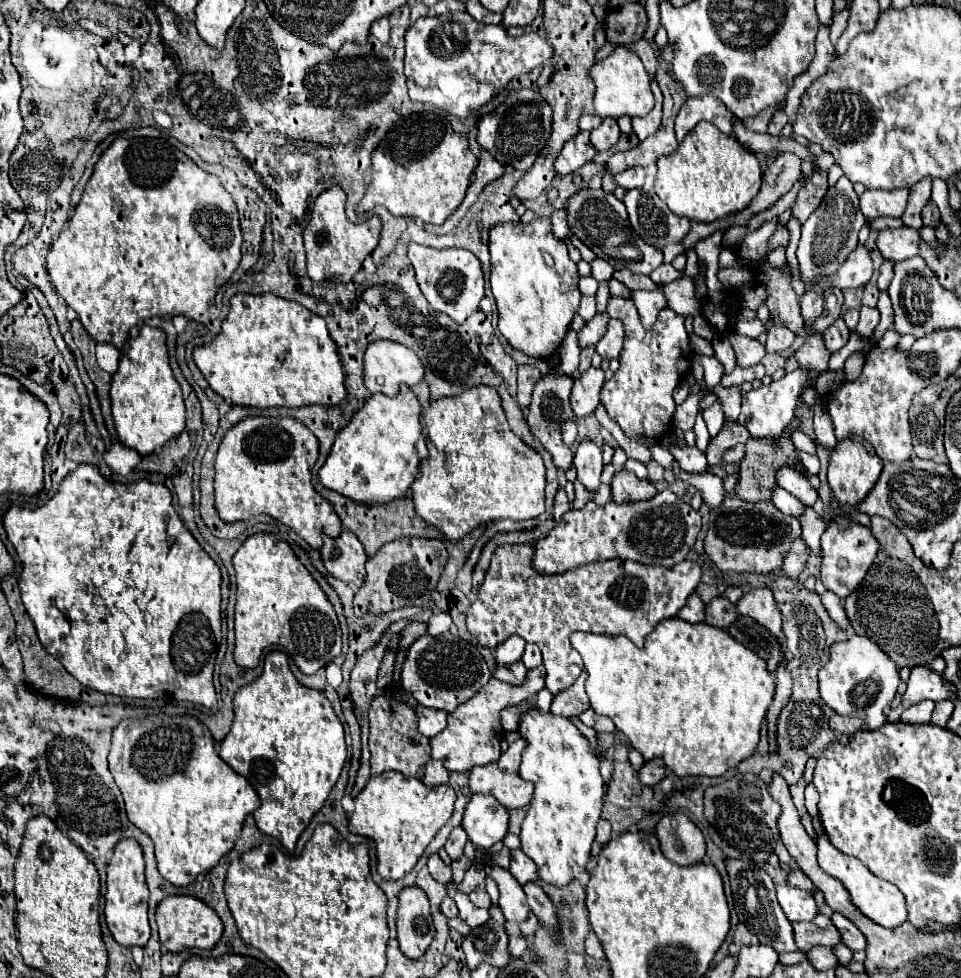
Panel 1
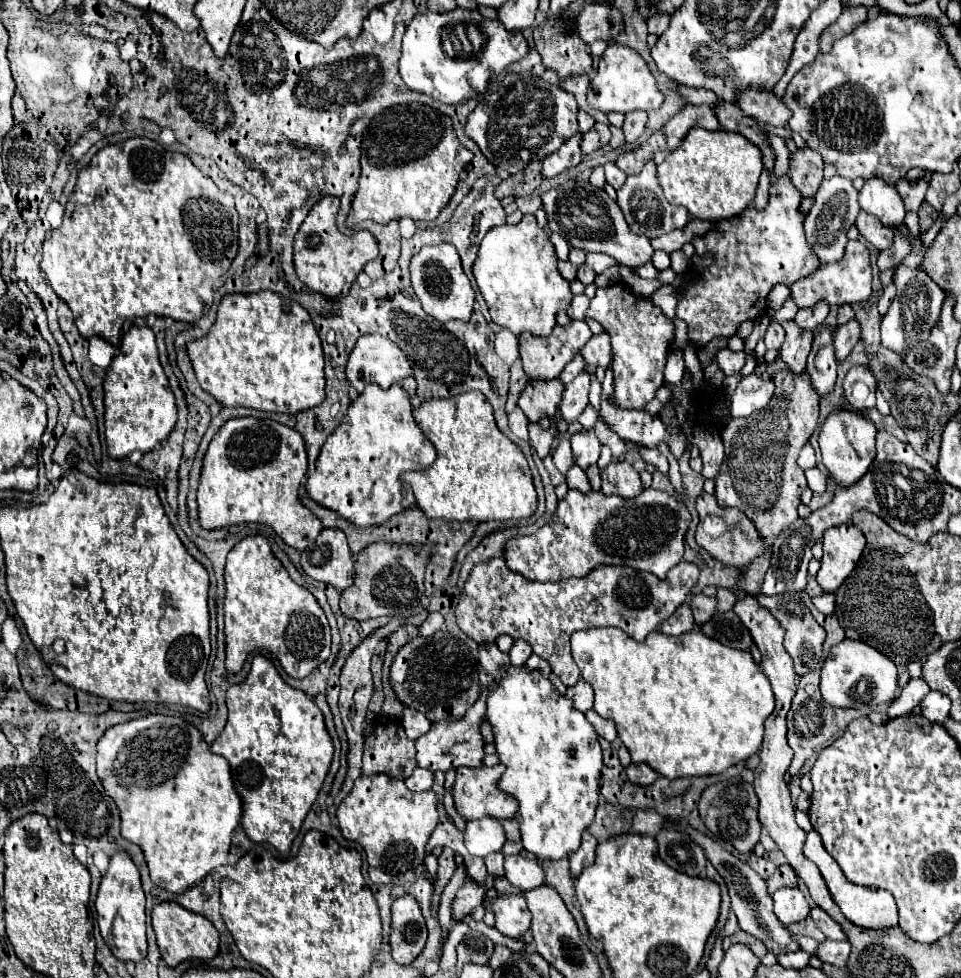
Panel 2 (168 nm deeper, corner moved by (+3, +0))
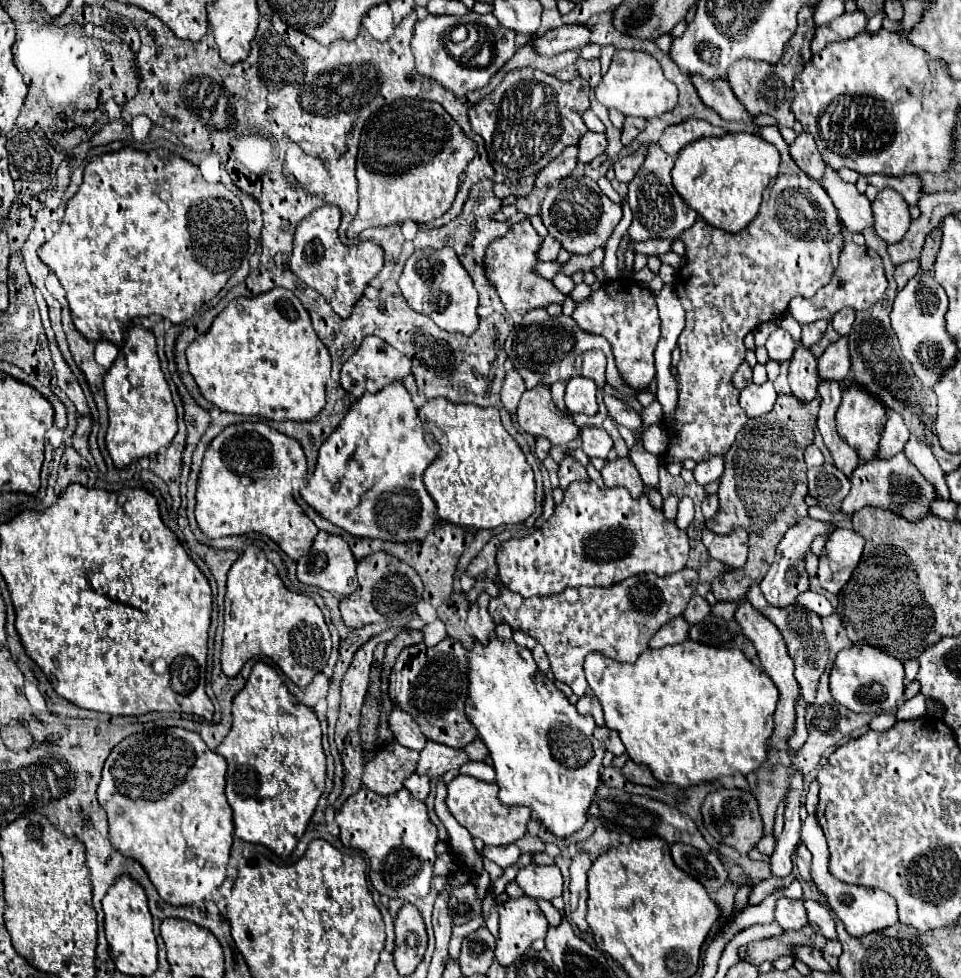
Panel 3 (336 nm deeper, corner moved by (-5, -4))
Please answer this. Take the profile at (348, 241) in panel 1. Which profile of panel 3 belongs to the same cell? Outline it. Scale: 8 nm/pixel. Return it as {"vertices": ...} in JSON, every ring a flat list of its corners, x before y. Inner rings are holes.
{"vertices":[[322,206,304,218,294,234,294,250,290,258,290,270,318,294,322,294,336,314,348,318,352,306,362,296,366,284,382,270,384,252,372,240,360,242,358,246,346,246,338,238,340,210,336,206]]}

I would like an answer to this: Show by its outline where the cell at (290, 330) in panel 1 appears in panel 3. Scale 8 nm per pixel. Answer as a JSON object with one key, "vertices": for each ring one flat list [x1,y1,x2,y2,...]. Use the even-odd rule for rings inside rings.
{"vertices":[[274,288,254,298,234,298,216,318,210,330,186,348,188,368,202,396,224,412,262,416,270,420,312,420,324,408,324,386,330,378,328,348,316,336,308,310,286,288]]}

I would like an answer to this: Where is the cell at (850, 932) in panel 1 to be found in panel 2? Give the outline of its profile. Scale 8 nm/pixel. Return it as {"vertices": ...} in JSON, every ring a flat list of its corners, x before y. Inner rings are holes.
{"vertices":[[812,906,812,908,810,908,810,918,816,922,816,926,824,932,826,938,836,940,836,942,846,940,846,934,842,932,842,928,840,928,824,910,820,910,818,906]]}

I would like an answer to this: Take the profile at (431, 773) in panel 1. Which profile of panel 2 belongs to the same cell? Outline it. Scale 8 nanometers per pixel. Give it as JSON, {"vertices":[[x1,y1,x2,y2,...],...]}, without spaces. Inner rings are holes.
{"vertices":[[414,768,412,776,404,780,406,782,406,788,410,792,424,792,424,790,430,790,432,788,432,782,434,782,434,776,430,770,424,770,424,768]]}

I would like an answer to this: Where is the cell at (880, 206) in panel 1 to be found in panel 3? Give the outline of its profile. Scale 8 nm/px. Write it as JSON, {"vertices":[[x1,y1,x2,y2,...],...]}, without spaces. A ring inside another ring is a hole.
{"vertices":[[882,188,878,196,872,202,872,212,874,212,874,222,876,222,876,234,886,240,888,244,900,242,910,226,910,212,908,204,896,190,892,188]]}

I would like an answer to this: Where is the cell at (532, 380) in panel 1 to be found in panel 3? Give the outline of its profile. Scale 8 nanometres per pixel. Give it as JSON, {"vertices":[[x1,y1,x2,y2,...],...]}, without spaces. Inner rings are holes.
{"vertices":[[508,368,506,380,502,386,502,404,510,414,516,412,516,406,518,406,524,390,526,390,526,386,524,386,524,380,520,378,520,374,516,374,514,368]]}

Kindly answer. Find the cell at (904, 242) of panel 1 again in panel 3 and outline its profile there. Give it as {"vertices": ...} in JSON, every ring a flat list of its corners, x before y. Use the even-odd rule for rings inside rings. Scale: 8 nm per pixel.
{"vertices":[[828,166,824,174,824,190,834,202,844,226,850,232,864,232,868,226,874,228,874,214,870,200,864,194,858,194,854,184,842,182,838,174]]}

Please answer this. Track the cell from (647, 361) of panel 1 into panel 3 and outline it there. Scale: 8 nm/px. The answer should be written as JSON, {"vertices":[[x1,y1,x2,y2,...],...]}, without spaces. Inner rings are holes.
{"vertices":[[616,278,602,284,586,302,580,302,574,310,576,324,590,332,604,336,614,352,618,372,622,380,636,392,648,390,650,382,656,378,654,368,654,348,660,340,660,318,654,294,648,288,638,286,634,280]]}

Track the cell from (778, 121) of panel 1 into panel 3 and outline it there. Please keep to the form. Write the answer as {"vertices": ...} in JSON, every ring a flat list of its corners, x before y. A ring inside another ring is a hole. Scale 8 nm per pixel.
{"vertices":[[814,8,800,10,798,30,790,38,790,42,786,44,784,56,776,66,768,66,764,62,754,62,754,60,738,60,732,66,732,70,728,72,728,84,730,84,732,92,738,96,738,100,746,106,746,110,752,116,772,114,782,126,788,126,788,128,794,126,796,120,794,120,794,114,790,110,790,102,792,102,792,96,794,96,792,82,804,70,804,64,812,58,812,52,810,52,810,42,812,42,812,34,814,34,812,12,814,12]]}

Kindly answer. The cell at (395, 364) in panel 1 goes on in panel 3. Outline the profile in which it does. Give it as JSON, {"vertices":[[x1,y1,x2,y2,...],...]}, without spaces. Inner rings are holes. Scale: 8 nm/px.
{"vertices":[[366,336,362,340,360,348,342,366,340,384,352,398,360,398,364,392,378,392,378,390,386,388,388,384,406,378,410,374,410,368,412,368,410,360,404,354,400,354,396,348,392,348,378,336]]}

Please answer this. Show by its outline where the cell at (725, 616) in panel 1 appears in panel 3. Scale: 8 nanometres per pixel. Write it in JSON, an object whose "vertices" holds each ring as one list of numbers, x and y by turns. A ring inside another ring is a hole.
{"vertices":[[694,594,690,604,688,604,688,608,686,608,686,612,684,612,684,618,690,624,700,624,710,616,710,612,712,612,712,606,706,602,706,598]]}

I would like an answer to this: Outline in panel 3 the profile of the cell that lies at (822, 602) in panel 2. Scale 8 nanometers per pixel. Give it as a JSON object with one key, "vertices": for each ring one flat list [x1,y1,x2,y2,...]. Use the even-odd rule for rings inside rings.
{"vertices":[[812,590,800,594,798,602,800,602,802,606,808,606,810,610,814,610,818,616,828,616,828,614,834,612,832,604,830,604,822,594,816,594,816,592,812,592]]}

